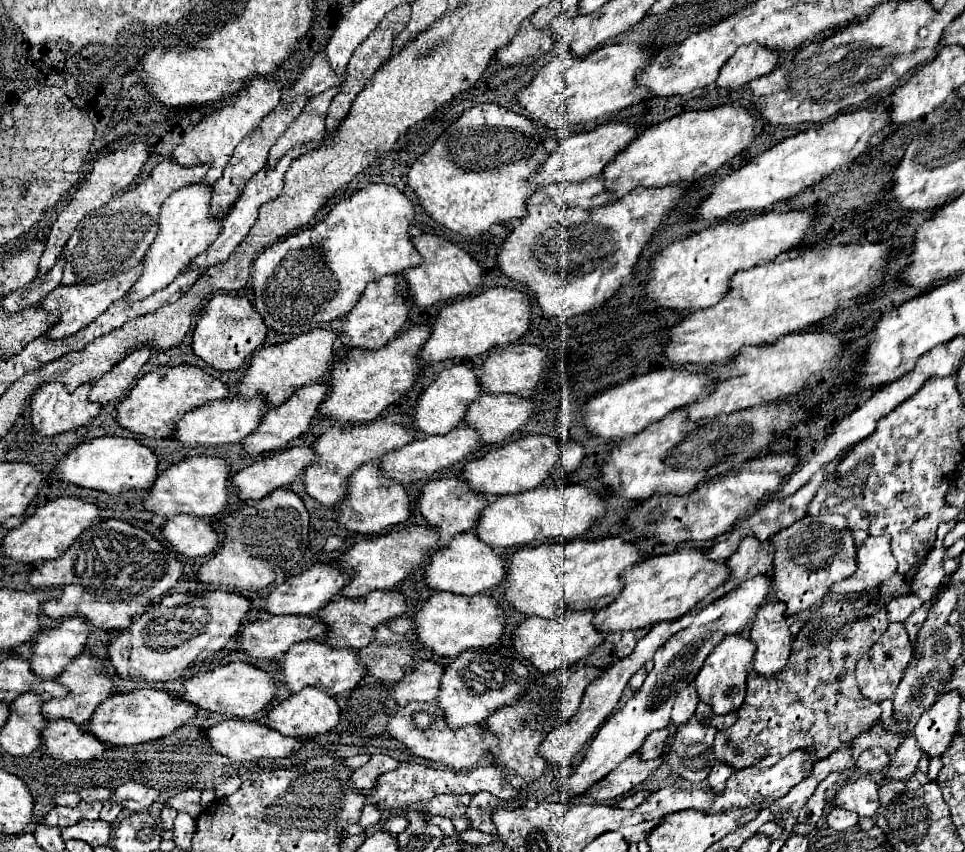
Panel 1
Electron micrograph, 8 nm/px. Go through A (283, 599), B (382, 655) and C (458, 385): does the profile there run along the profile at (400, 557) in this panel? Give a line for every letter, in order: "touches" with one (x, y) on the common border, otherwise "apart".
A: touches (346, 573)
B: apart
C: apart

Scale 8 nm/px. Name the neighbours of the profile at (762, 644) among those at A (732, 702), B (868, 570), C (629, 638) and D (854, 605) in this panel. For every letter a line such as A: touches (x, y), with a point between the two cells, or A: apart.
A: touches (754, 650)
B: apart
C: apart
D: touches (780, 670)

